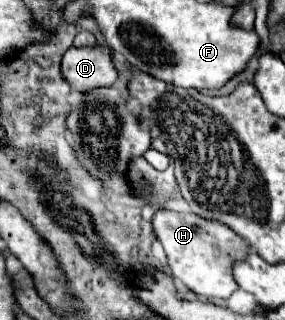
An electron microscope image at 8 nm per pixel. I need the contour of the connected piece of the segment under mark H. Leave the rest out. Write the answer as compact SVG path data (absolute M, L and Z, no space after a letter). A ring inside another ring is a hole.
M158 210L152 218L152 228L164 246L172 278L186 284L192 292L210 298L228 298L238 288L232 278L232 264L244 258L250 248L228 226L194 214Z

